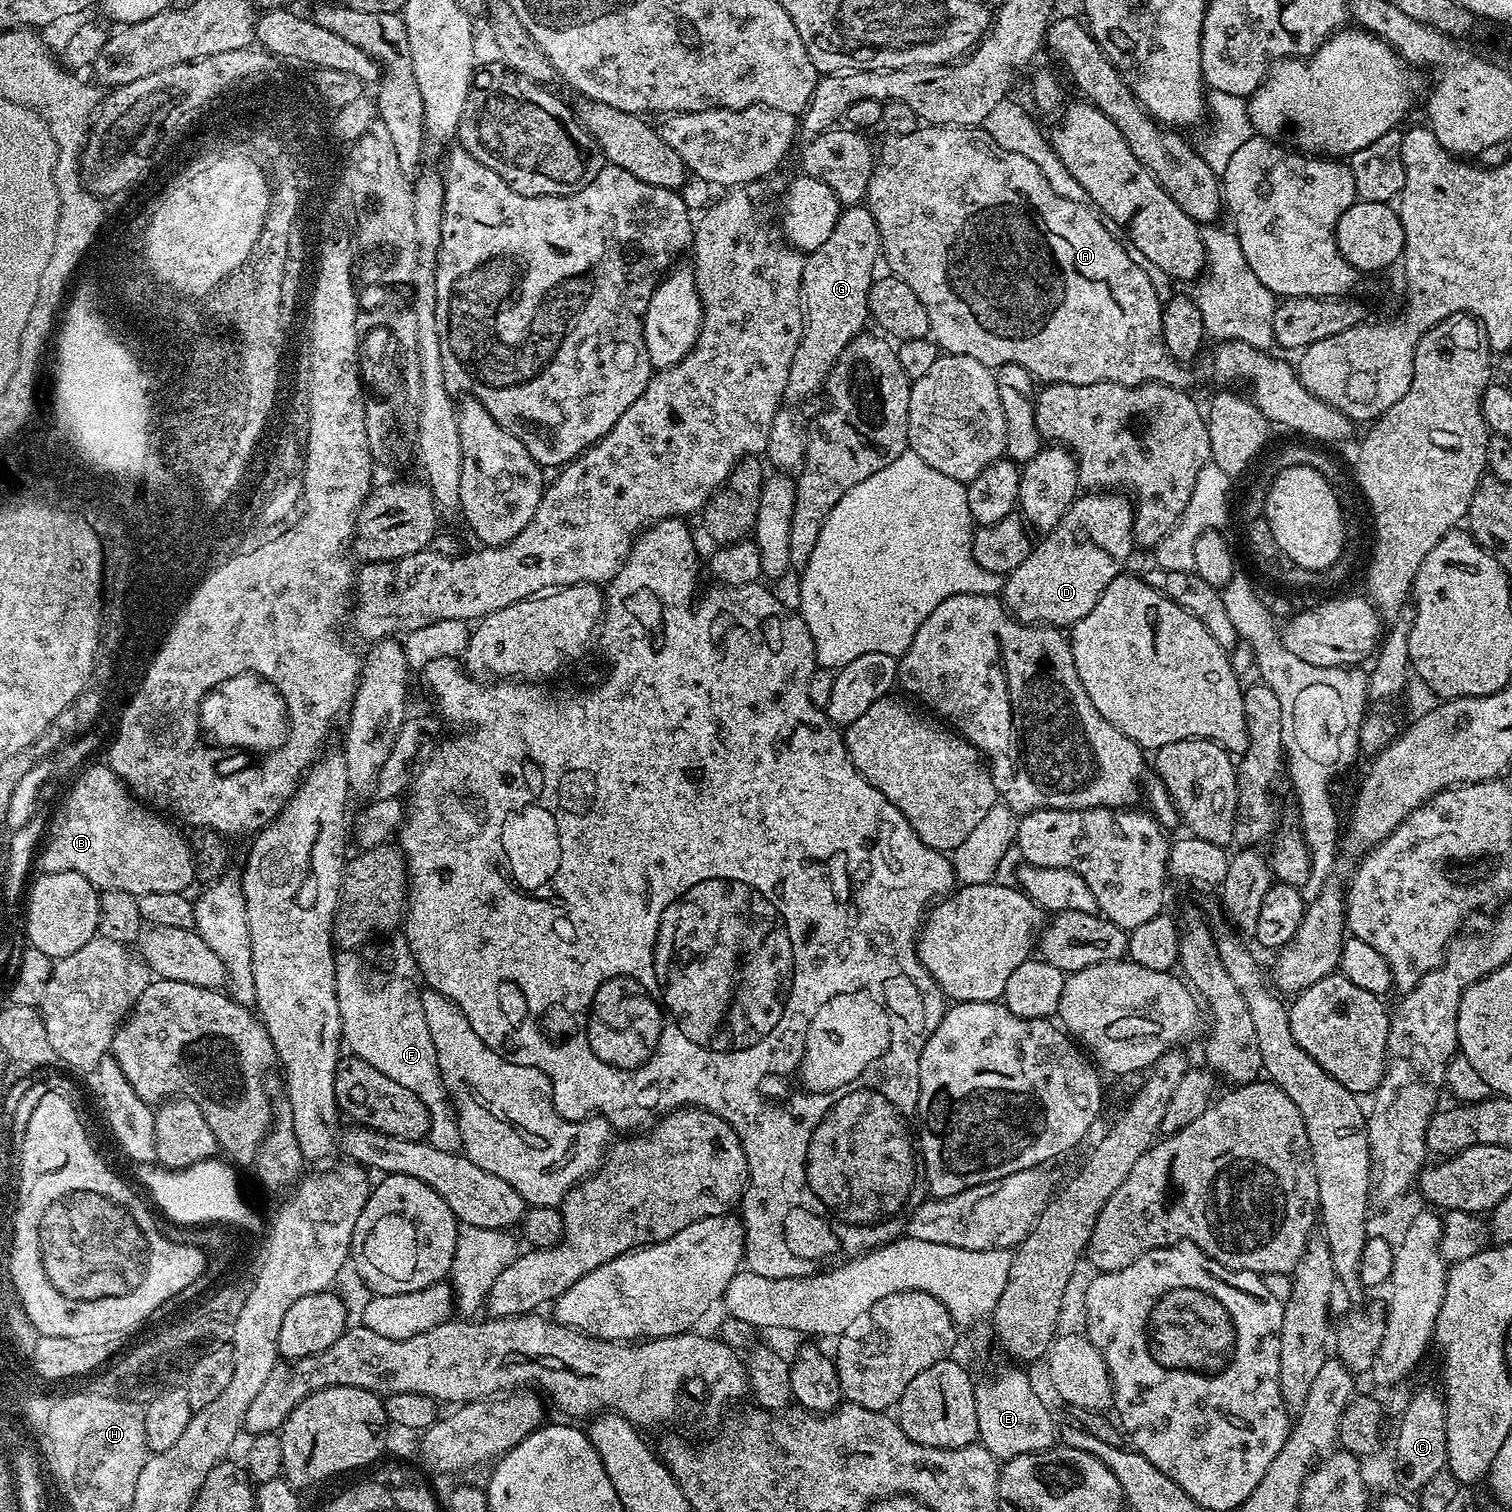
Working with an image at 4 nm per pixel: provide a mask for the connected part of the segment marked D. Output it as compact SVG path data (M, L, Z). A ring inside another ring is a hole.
M1092 490L1081 495L1070 506L1070 510L1035 545L1031 554L1018 566L1018 570L1009 572L1004 581L1002 599L1004 607L1025 626L1051 626L1061 630L1078 623L1102 598L1106 586L1114 582L1116 576L1125 571L1124 563L1132 556L1134 537L1132 518L1134 504L1127 495L1116 490Z

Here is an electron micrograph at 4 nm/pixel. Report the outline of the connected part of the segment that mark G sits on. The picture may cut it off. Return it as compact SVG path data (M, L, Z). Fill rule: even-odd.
M848 206L841 211L838 222L834 222L834 230L830 238L818 246L818 250L807 253L802 282L800 283L800 302L804 305L804 333L798 342L798 350L794 350L794 362L790 362L790 374L784 387L783 403L800 404L807 396L819 393L823 389L834 362L838 362L838 354L846 350L846 346L865 331L864 323L869 323L868 295L872 289L872 281L876 268L876 260L881 259L882 249L878 226L867 206Z

